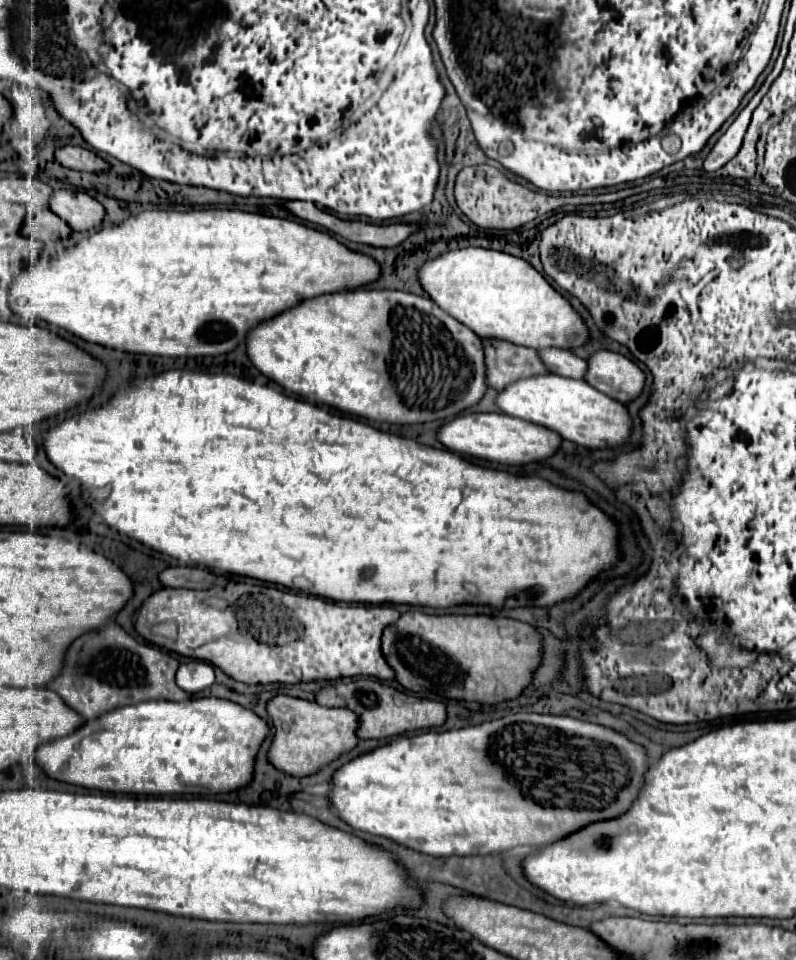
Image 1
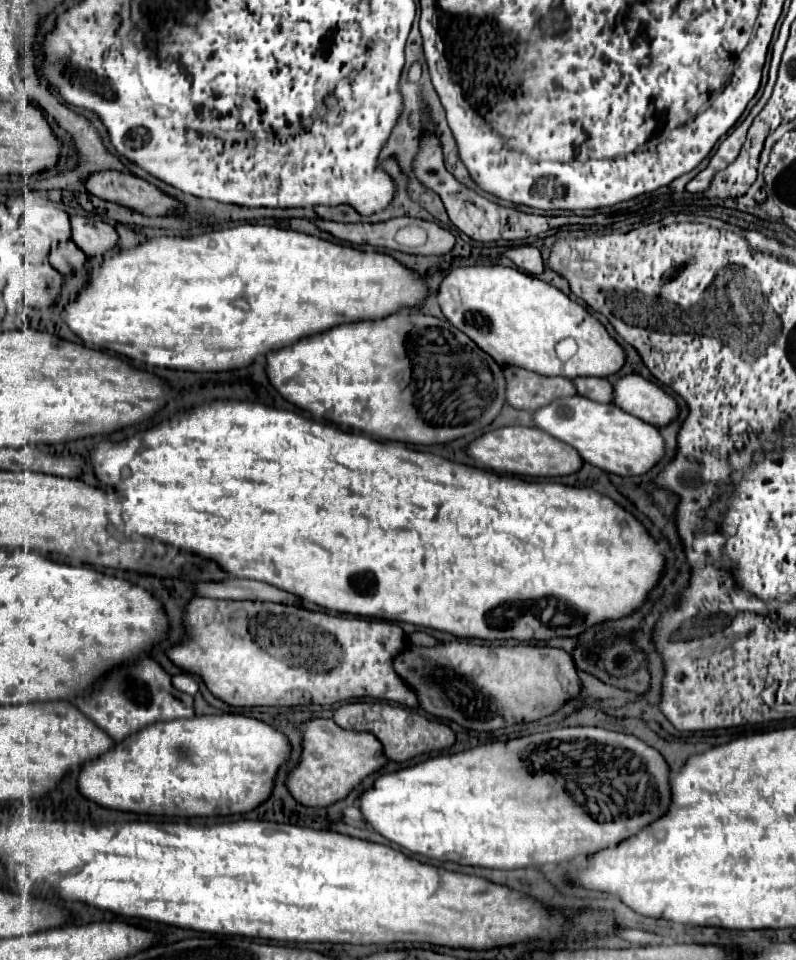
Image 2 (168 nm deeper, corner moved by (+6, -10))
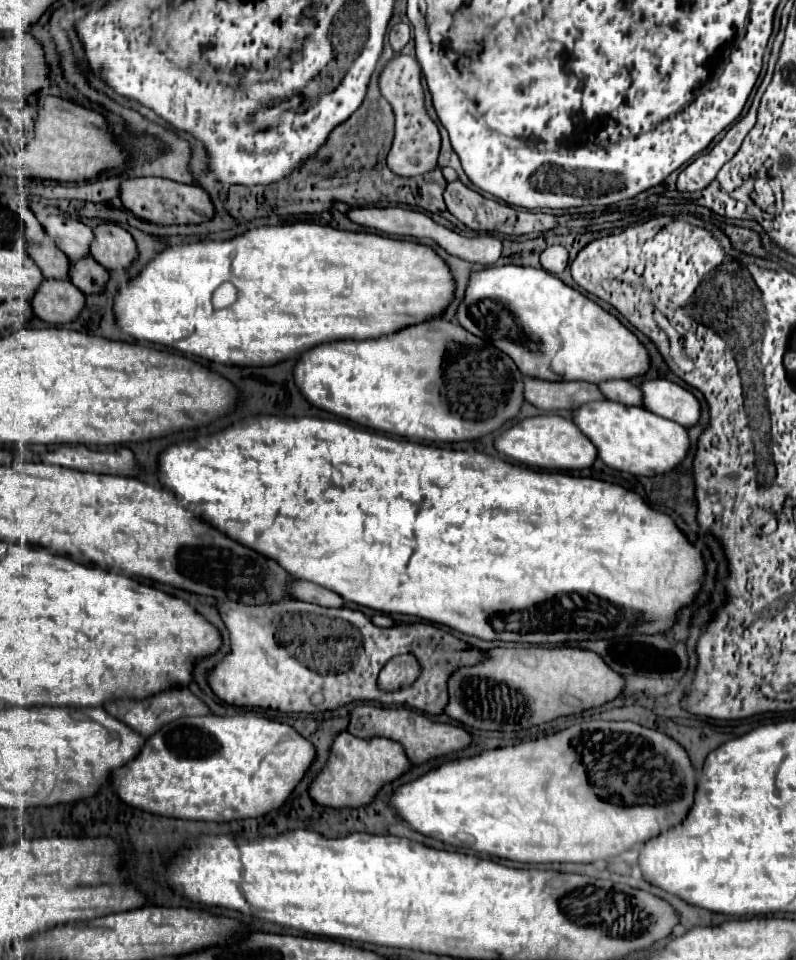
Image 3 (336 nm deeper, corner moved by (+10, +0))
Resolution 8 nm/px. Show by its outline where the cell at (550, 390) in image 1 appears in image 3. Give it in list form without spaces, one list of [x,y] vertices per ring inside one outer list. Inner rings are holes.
[[[590,401],[570,409],[574,425],[594,443],[598,457],[612,469],[632,475],[658,475],[674,469],[688,451],[688,433],[682,425],[658,417],[644,407],[620,405],[616,401]]]

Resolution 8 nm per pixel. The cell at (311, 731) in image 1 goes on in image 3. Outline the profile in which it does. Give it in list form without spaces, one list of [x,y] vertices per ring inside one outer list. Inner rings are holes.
[[[348,731],[336,733],[328,763],[318,771],[308,787],[308,795],[326,807],[360,807],[372,801],[380,785],[400,777],[410,767],[410,761],[400,743],[386,737],[368,737],[360,739]]]

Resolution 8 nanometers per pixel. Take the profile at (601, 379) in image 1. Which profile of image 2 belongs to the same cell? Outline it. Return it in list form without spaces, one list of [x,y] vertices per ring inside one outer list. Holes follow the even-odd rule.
[[[626,375],[614,383],[614,405],[658,427],[672,423],[680,413],[672,395],[640,375]]]

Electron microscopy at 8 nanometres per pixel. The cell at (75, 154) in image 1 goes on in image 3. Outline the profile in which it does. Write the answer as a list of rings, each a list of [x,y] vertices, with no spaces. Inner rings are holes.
[[[136,177],[126,179],[118,187],[122,205],[132,211],[136,217],[152,221],[152,223],[164,223],[164,225],[182,225],[182,223],[204,223],[214,217],[214,205],[206,191],[202,191],[196,185],[178,183],[172,179],[162,177]]]

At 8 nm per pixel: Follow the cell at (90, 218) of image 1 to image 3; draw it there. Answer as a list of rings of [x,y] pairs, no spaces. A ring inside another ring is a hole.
[[[100,223],[94,229],[90,255],[106,269],[122,269],[136,259],[136,243],[132,235],[116,223]]]

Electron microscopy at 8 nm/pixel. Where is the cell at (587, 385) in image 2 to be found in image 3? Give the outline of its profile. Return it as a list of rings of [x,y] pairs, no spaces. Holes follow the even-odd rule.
[[[612,379],[612,381],[602,381],[598,383],[600,393],[610,399],[610,401],[618,401],[624,405],[642,405],[638,397],[638,387],[626,379]]]

